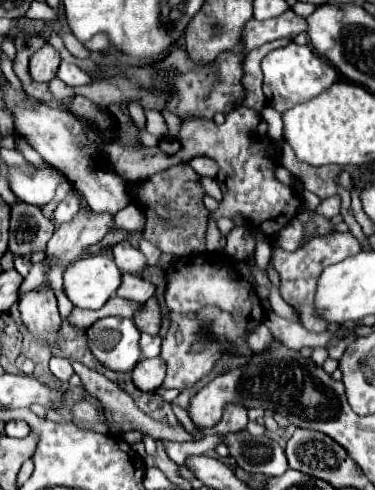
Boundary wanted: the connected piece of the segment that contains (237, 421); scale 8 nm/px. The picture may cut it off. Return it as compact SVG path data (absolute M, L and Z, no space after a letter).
M229 403L225 409L225 416L215 427L211 429L201 429L205 435L215 435L215 433L227 433L227 431L241 431L245 429L245 425L249 423L247 417L247 409L245 407L237 407L233 403Z

